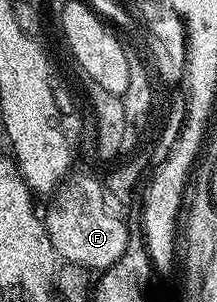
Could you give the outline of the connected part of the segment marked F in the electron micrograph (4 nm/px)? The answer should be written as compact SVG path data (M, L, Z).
M70 174L52 196L53 204L50 205L49 212L44 212L43 215L45 228L51 237L51 245L64 262L83 265L90 273L100 273L115 265L119 257L123 257L123 249L127 249L129 240L129 223L118 212L107 209L100 178L92 179L89 175L77 174Z

